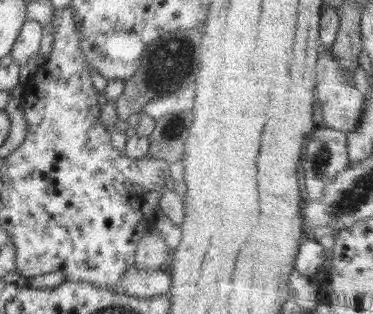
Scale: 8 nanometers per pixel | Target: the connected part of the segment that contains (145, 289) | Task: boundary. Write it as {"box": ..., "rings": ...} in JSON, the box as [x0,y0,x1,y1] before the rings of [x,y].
{"box":[114,264,172,298],"rings":[[[132,264],[132,268],[128,268],[128,272],[124,274],[124,278],[120,280],[114,290],[123,287],[123,292],[138,298],[150,298],[156,296],[168,295],[171,290],[172,277],[170,272],[160,269],[142,270],[136,268],[136,264]]]}

